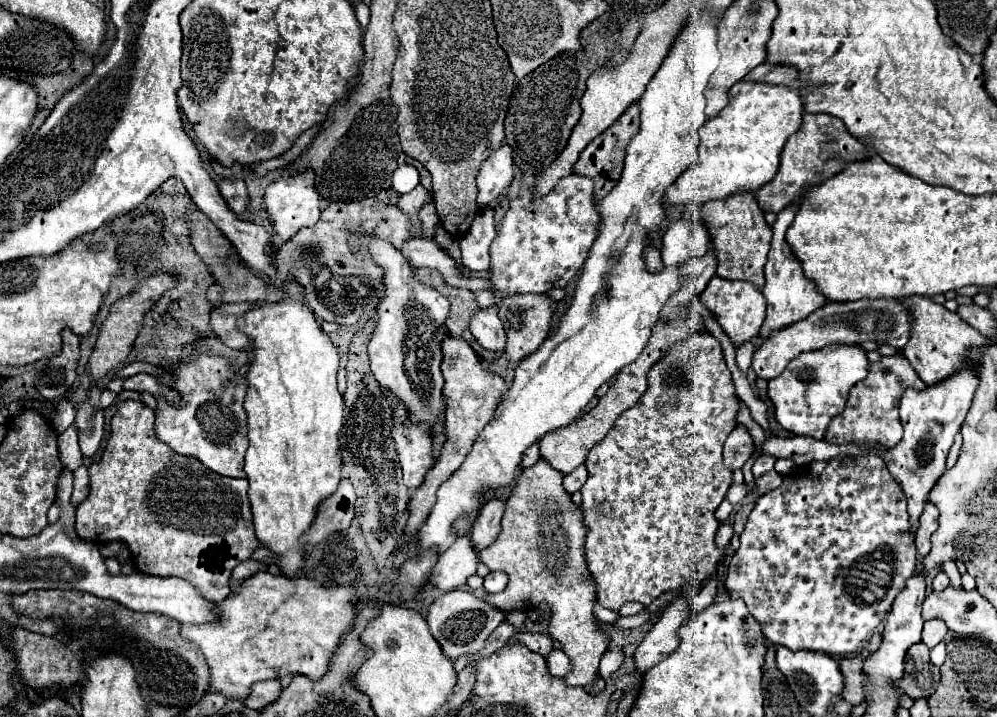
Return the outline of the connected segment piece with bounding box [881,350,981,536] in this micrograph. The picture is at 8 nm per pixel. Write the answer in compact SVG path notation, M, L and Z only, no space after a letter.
M971 350L971 366L953 374L951 378L929 386L921 392L907 388L903 392L901 404L899 404L899 416L901 416L901 424L903 424L903 438L899 440L899 444L895 444L893 448L889 448L881 458L885 460L891 476L895 480L899 480L907 504L909 504L909 520L911 520L911 536L915 536L917 526L919 526L919 516L925 508L925 504L929 502L929 492L931 488L937 484L939 476L945 472L945 460L947 460L947 452L953 444L955 434L959 432L965 414L971 406L971 398L975 394L975 388L979 384L975 366L977 366L977 356L981 354L981 350Z

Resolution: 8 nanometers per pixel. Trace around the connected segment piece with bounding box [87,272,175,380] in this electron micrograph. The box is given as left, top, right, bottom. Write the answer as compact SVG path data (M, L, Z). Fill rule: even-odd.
M157 272L157 274L141 280L131 294L127 294L127 296L123 296L117 302L111 304L109 316L105 318L105 322L99 330L95 350L93 350L93 354L89 358L89 364L87 364L87 370L95 380L103 380L111 370L115 370L129 356L131 346L133 346L141 326L143 326L145 314L155 306L155 302L163 296L163 292L173 288L173 286L175 286L175 276L171 272Z

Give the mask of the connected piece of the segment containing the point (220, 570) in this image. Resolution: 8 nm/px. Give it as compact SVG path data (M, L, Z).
M127 400L117 408L101 462L89 466L91 492L83 504L77 506L75 530L83 540L95 544L123 540L127 542L135 567L141 572L183 578L197 586L207 600L221 602L229 596L231 570L259 548L247 500L247 480L219 476L199 460L171 452L171 448L155 436L153 422L155 412L141 402Z

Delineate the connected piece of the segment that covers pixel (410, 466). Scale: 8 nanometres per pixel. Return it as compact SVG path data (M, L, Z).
M401 410L393 412L393 420L393 440L403 468L403 484L407 484L407 488L419 488L427 470L435 464L429 428L425 424L405 426L405 414Z

